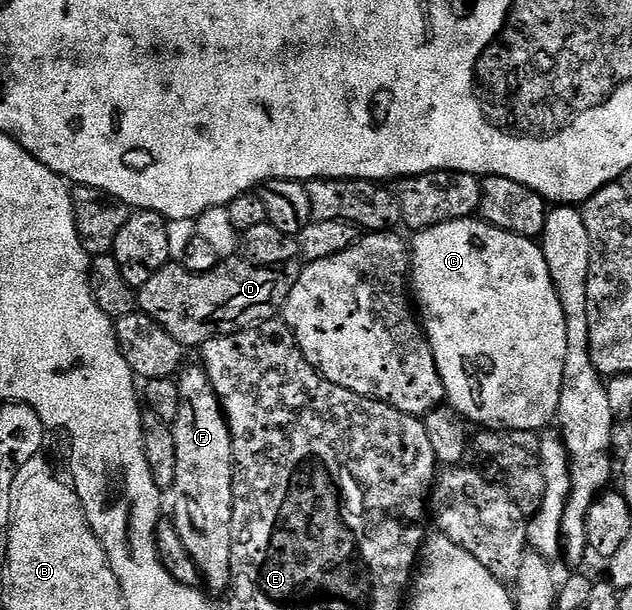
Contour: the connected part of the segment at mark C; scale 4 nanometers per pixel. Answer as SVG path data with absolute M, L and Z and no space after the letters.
M483 219L447 221L429 229L419 230L410 241L410 289L414 301L420 304L423 336L428 338L440 378L444 384L446 401L462 418L471 420L479 427L489 430L507 431L517 429L524 433L527 429L541 431L553 424L560 411L560 393L564 389L564 364L566 363L566 319L562 315L562 303L552 282L550 267L544 258L543 248L533 238L522 237L492 226Z

